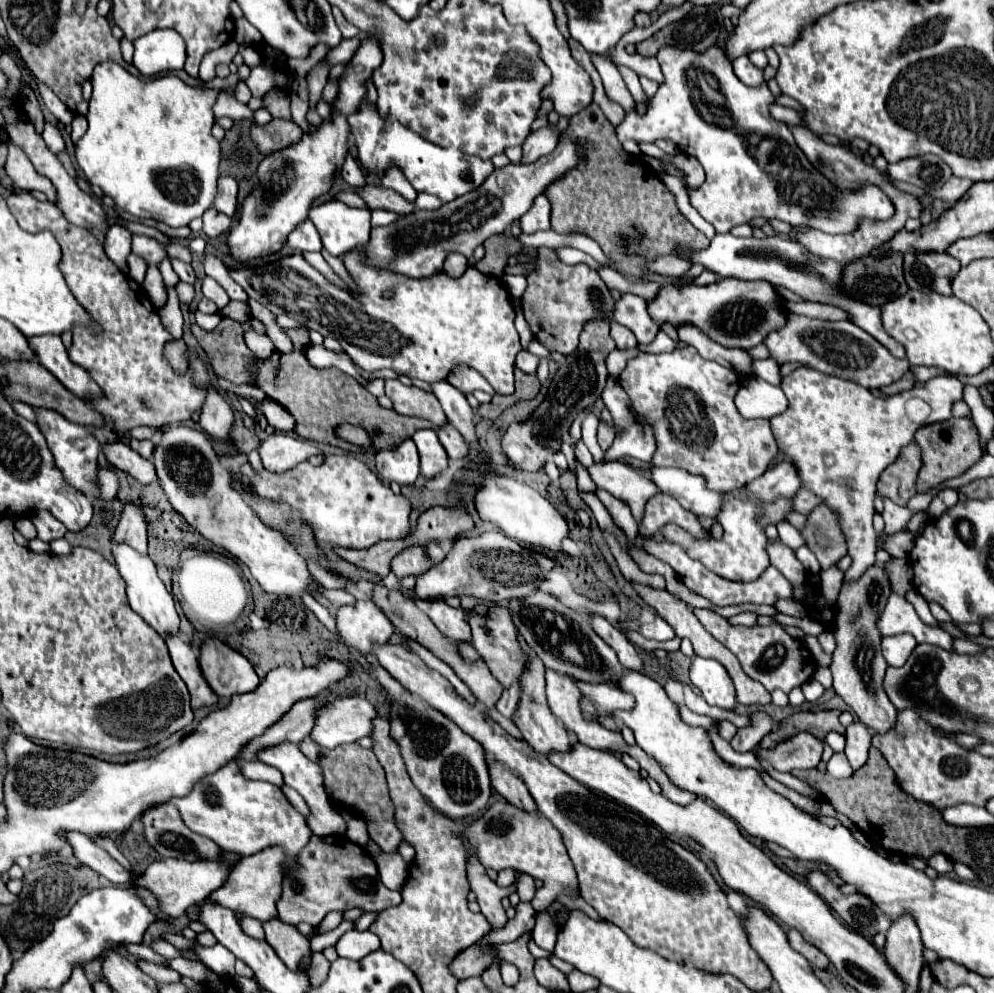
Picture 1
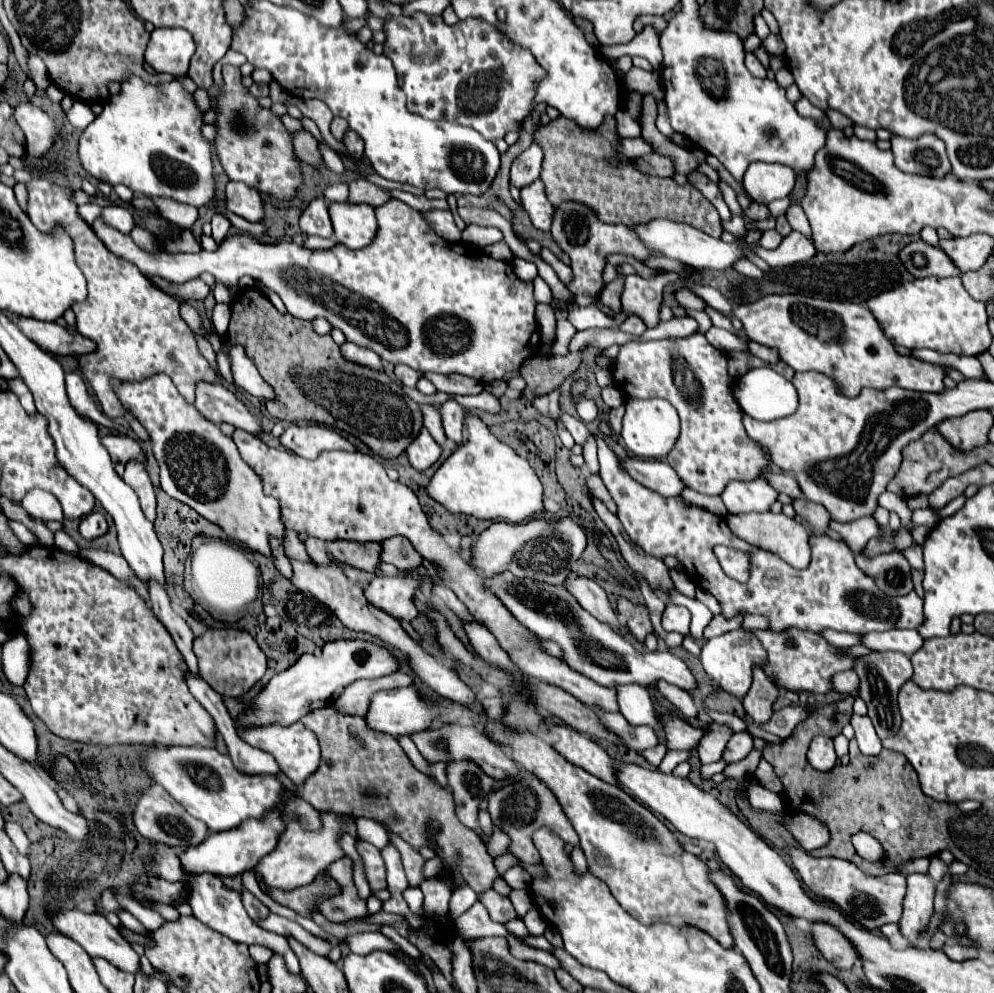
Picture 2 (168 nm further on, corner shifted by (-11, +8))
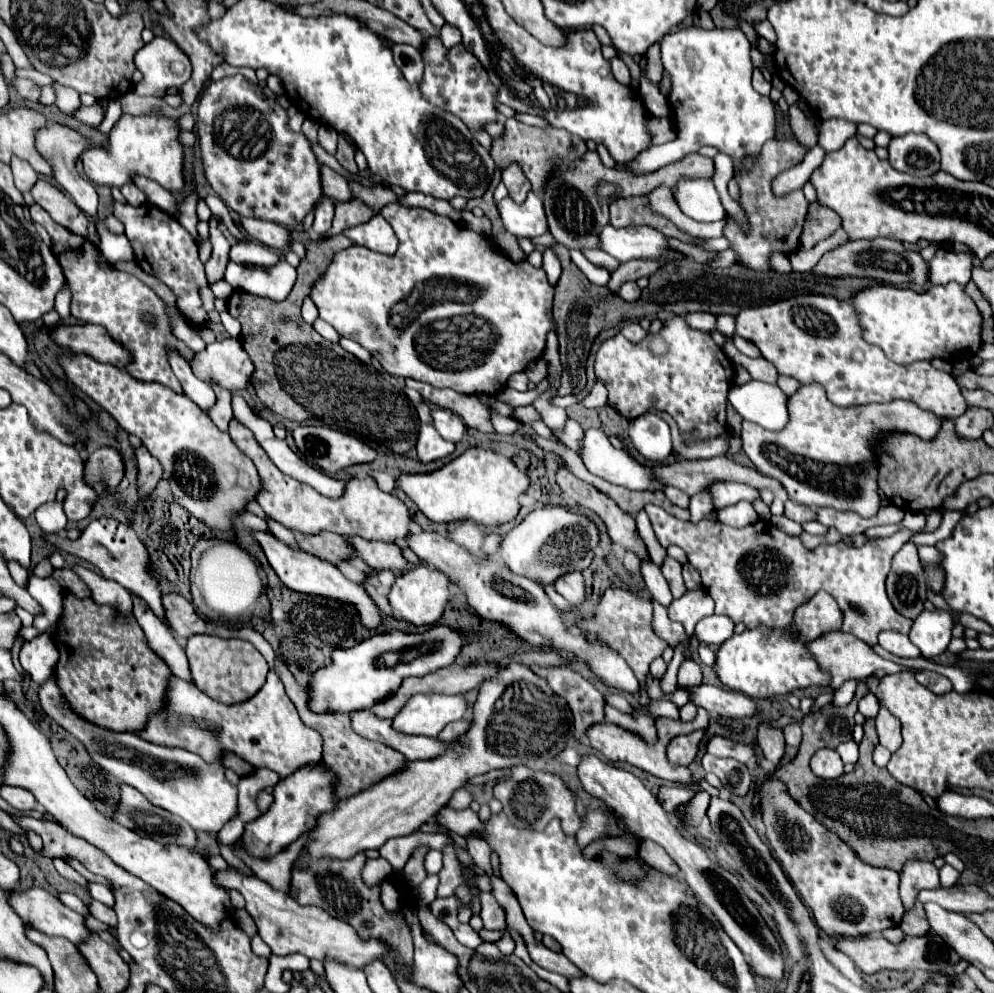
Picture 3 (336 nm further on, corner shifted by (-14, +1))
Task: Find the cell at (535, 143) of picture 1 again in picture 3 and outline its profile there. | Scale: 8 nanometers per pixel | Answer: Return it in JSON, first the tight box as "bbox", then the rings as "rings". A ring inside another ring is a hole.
{"bbox":[502,165,532,201],"rings":[[[508,165],[502,171],[502,181],[504,181],[506,189],[508,189],[508,195],[514,201],[524,201],[524,197],[532,189],[532,185],[528,185],[528,179],[524,177],[524,173],[522,173],[522,169],[518,165]]]}

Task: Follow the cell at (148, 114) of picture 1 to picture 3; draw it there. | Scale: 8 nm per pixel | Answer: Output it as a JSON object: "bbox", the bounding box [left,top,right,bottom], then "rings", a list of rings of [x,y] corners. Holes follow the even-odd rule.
{"bbox":[80,115,182,191],"rings":[[[122,115],[120,121],[110,131],[110,139],[104,149],[84,151],[80,155],[84,173],[90,181],[108,187],[122,187],[124,183],[132,181],[132,173],[144,175],[148,179],[158,181],[168,191],[182,191],[182,143],[178,141],[178,125],[174,119],[166,119],[160,115],[146,115],[146,117],[130,117]]]}

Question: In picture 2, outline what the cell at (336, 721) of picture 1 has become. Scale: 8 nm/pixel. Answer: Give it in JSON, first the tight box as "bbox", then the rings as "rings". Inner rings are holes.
{"bbox":[363,686,439,736],"rings":[[[413,686],[409,688],[395,688],[395,690],[379,690],[373,694],[371,698],[371,704],[369,704],[369,710],[367,714],[363,716],[365,718],[365,726],[369,730],[375,730],[375,732],[383,732],[383,734],[391,734],[391,736],[411,736],[415,732],[421,732],[425,728],[431,726],[433,720],[437,720],[439,716],[439,710],[437,708],[431,708],[427,706],[417,690]]]}

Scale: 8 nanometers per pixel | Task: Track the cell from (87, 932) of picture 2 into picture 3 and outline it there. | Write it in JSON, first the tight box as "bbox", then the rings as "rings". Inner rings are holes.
{"bbox":[8,887,88,945],"rings":[[[42,887],[14,891],[8,895],[8,903],[26,927],[34,927],[46,935],[66,937],[74,945],[88,937],[84,917],[62,905],[52,893]]]}

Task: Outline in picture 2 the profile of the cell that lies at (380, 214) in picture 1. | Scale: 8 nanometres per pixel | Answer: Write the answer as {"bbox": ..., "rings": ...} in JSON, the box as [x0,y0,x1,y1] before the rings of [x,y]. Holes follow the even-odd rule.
{"bbox":[421,210,461,242],"rings":[[[427,210],[421,212],[421,216],[425,218],[425,222],[447,242],[461,242],[461,232],[453,222],[453,214],[451,210]]]}

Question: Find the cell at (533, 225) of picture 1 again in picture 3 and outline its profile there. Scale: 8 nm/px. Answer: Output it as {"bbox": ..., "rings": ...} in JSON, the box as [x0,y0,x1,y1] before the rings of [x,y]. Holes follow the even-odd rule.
{"bbox":[496,191,548,239],"rings":[[[530,191],[526,201],[522,201],[522,203],[514,203],[510,197],[506,197],[506,199],[498,201],[496,207],[500,211],[506,231],[516,237],[532,239],[532,237],[544,235],[548,231],[542,199],[534,191]]]}

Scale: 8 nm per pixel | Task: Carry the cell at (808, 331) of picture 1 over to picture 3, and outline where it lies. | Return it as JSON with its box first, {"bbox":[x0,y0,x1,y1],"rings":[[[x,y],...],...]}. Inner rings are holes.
{"bbox":[736,295,968,419],"rings":[[[798,295],[784,301],[776,301],[772,305],[760,309],[742,309],[736,317],[736,335],[752,341],[764,359],[768,359],[780,375],[788,375],[798,379],[800,383],[820,383],[826,391],[826,397],[838,407],[854,407],[868,403],[890,403],[896,399],[906,399],[916,403],[920,409],[936,413],[936,417],[956,419],[968,407],[960,387],[952,379],[950,373],[934,369],[928,361],[918,361],[912,365],[896,365],[884,357],[884,351],[876,349],[862,339],[860,325],[856,321],[856,313],[850,303],[838,301],[836,297],[824,295]]]}

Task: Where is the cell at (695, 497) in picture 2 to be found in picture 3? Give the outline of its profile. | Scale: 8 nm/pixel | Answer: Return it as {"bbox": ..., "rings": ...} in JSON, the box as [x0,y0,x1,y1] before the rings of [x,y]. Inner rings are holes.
{"bbox":[663,486,690,509],"rings":[[[665,486],[663,492],[673,504],[688,509],[690,497],[684,492],[672,486]]]}

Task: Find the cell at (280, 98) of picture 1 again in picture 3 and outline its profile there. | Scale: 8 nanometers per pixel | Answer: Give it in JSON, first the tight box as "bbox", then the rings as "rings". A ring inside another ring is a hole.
{"bbox":[318,125,338,155],"rings":[[[322,125],[322,127],[320,127],[320,131],[318,131],[318,141],[320,141],[320,145],[322,145],[330,155],[334,155],[334,153],[336,153],[338,133],[336,133],[334,129],[328,129],[326,125]]]}

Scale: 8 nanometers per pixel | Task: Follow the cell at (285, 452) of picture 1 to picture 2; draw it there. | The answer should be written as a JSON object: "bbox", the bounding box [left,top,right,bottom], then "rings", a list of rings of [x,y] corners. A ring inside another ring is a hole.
{"bbox":[279,426,357,460],"rings":[[[289,426],[279,438],[279,442],[289,452],[307,460],[317,458],[317,454],[323,450],[345,450],[345,452],[357,450],[339,432],[325,426]]]}

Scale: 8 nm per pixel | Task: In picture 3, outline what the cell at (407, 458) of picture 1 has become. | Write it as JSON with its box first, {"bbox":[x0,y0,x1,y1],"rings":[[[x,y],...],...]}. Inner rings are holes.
{"bbox":[416,425,454,463],"rings":[[[420,425],[416,449],[418,449],[420,461],[422,461],[422,463],[430,463],[430,461],[434,461],[434,459],[452,455],[452,453],[454,453],[454,443],[452,443],[452,441],[444,441],[444,439],[436,433],[436,429],[432,429],[432,425]]]}

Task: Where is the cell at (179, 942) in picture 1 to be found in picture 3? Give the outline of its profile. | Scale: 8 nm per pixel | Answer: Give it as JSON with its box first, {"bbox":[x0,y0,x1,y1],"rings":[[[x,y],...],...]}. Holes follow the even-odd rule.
{"bbox":[88,882,115,907],"rings":[[[89,882],[88,888],[92,898],[102,902],[109,907],[113,907],[115,898],[111,890],[107,889],[106,886],[99,883]]]}

